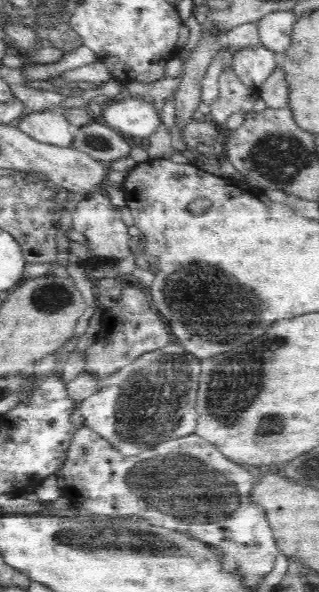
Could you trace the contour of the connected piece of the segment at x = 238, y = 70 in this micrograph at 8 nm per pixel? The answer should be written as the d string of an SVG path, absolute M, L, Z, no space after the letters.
M260 43L252 48L236 49L232 57L231 69L245 85L259 90L263 82L280 64L279 53L265 48Z

